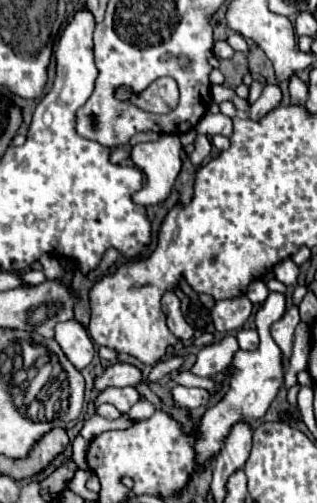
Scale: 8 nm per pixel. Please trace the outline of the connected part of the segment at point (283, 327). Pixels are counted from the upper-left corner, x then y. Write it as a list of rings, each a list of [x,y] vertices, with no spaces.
[[[291,306],[287,310],[287,314],[271,326],[271,336],[279,344],[279,348],[283,350],[283,362],[285,364],[289,362],[289,354],[291,354],[291,348],[293,348],[293,330],[299,324],[299,320],[301,318],[299,318],[299,312],[297,312],[297,306]]]

